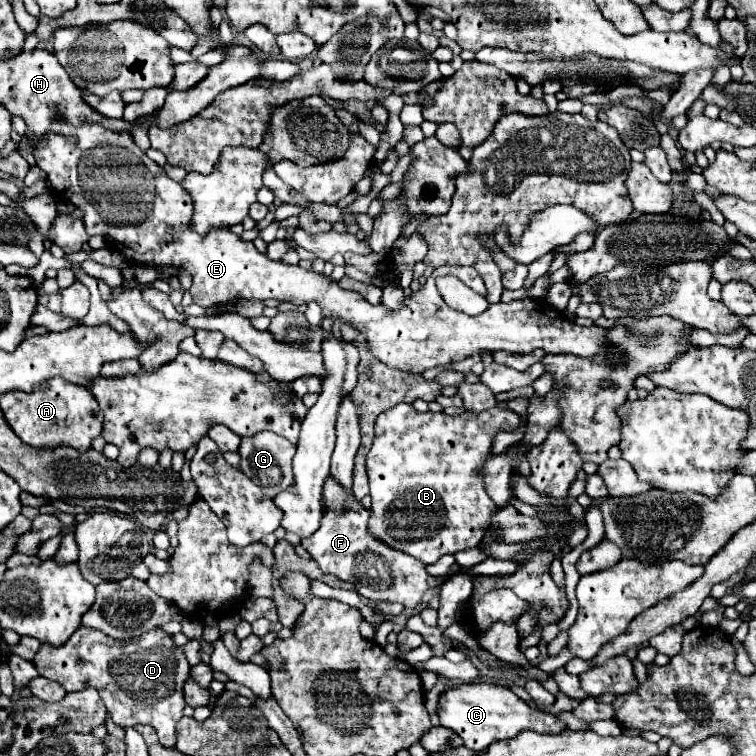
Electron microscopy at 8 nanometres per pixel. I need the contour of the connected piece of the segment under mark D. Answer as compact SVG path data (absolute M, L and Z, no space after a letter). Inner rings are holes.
M81 626L61 648L41 644L33 664L41 676L59 682L67 692L87 686L97 688L117 726L149 724L155 728L163 746L175 746L175 724L183 718L183 682L189 676L189 664L183 648L175 646L171 636L161 628L149 630L133 640L113 640L99 630ZM115 688L123 688L131 698L117 702Z

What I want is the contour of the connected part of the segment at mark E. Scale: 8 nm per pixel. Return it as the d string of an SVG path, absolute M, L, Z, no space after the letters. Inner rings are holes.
M53 120L47 136L31 136L31 140L35 144L35 162L47 174L51 190L55 196L67 198L83 212L89 236L111 238L129 264L187 270L193 278L189 291L199 306L236 303L241 298L275 298L291 300L293 304L317 300L323 308L323 316L343 318L367 336L375 358L391 368L409 372L423 372L439 364L461 362L473 354L495 350L529 354L539 348L545 354L573 354L581 358L603 356L609 364L627 364L629 360L625 352L619 352L619 348L609 342L609 328L581 328L545 300L527 300L527 304L525 300L489 304L479 316L467 316L465 312L453 310L441 298L435 280L453 274L465 286L481 294L481 286L485 284L479 272L469 266L435 268L427 284L413 294L413 298L407 298L401 310L387 310L369 304L357 292L343 290L337 282L313 270L269 260L251 242L243 242L227 228L213 228L213 232L201 236L189 228L193 216L189 192L185 192L179 182L171 180L161 166L149 160L129 132L109 132L107 128L101 128L101 124L75 126L67 120ZM123 218L131 218L131 222L123 222Z

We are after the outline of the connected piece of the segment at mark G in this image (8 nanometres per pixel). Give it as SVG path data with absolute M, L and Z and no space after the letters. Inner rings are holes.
M257 432L257 436L247 436L241 438L241 464L239 468L255 482L261 486L263 494L267 498L275 498L279 492L289 490L293 482L293 472L291 472L291 460L295 456L297 446L291 444L289 440L273 434L273 432Z

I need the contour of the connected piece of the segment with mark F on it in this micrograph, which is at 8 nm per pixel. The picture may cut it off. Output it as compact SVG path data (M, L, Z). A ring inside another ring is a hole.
M333 476L325 480L323 496L325 514L321 518L321 528L313 536L301 540L301 546L311 554L319 568L339 580L355 584L355 590L371 602L399 602L405 608L415 608L421 602L423 592L433 586L433 576L427 574L425 564L373 538L367 524L369 511L363 508L361 500L357 500L349 488L341 486Z

